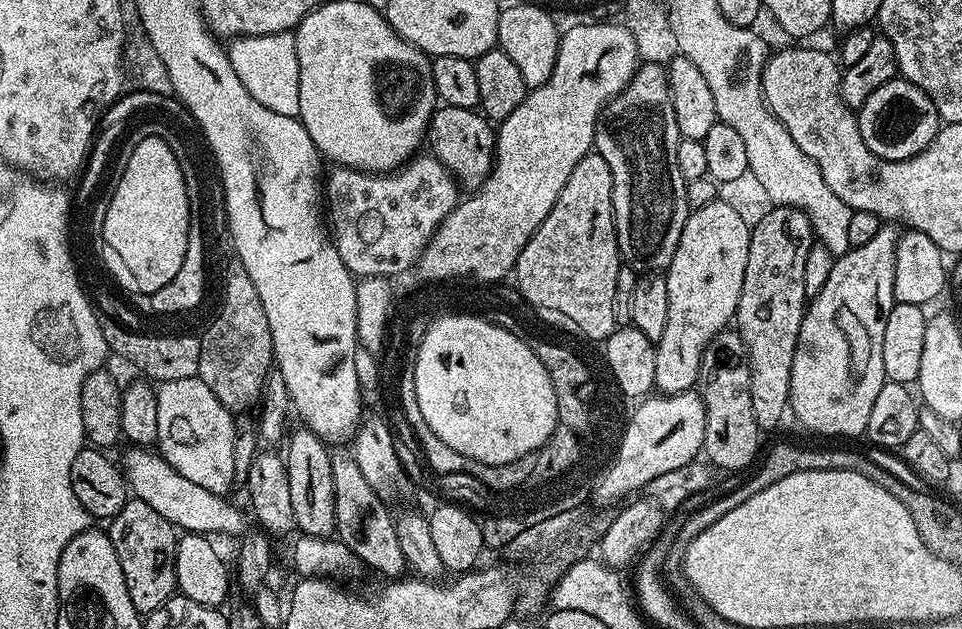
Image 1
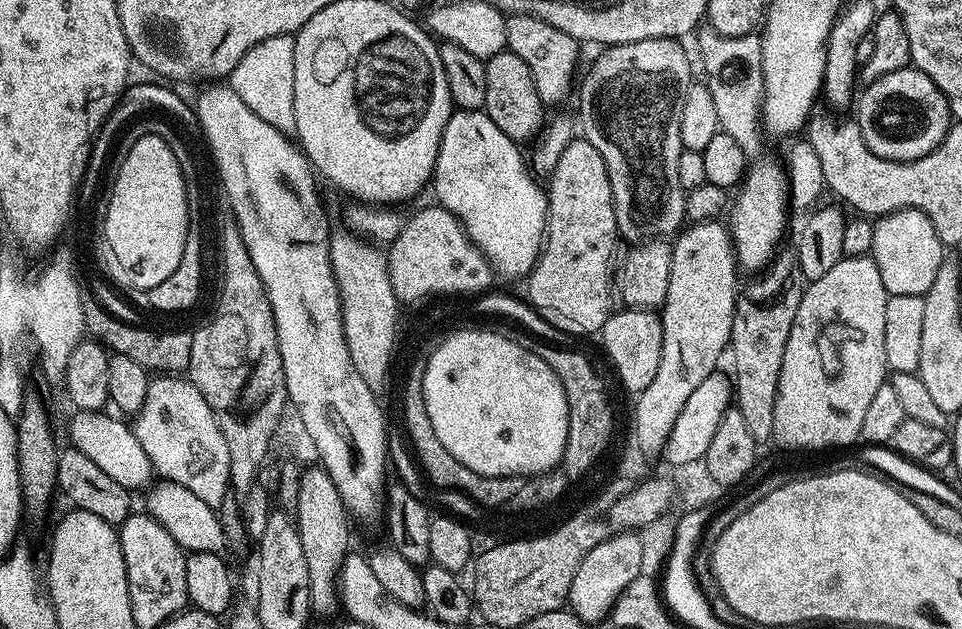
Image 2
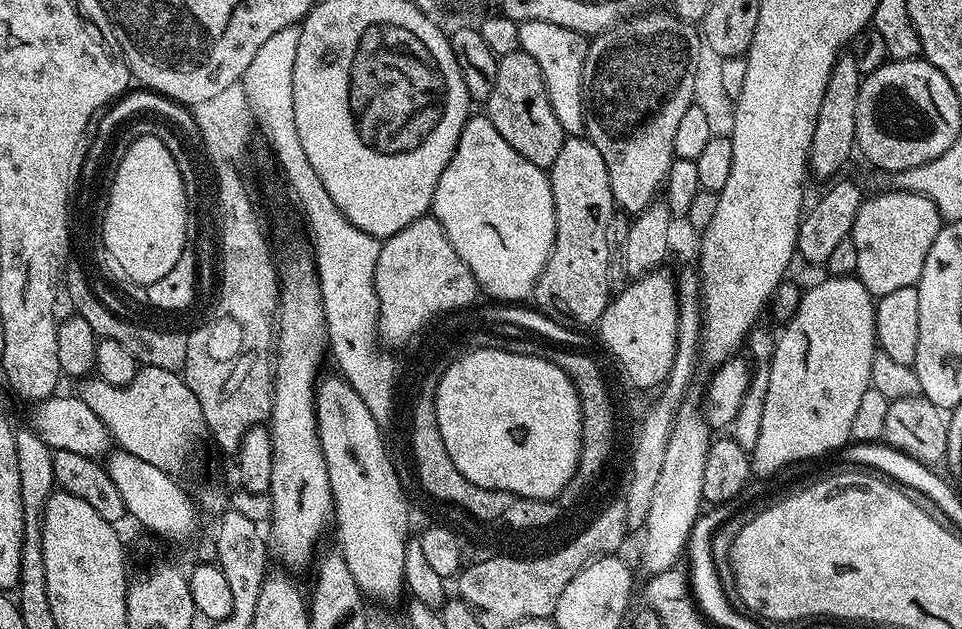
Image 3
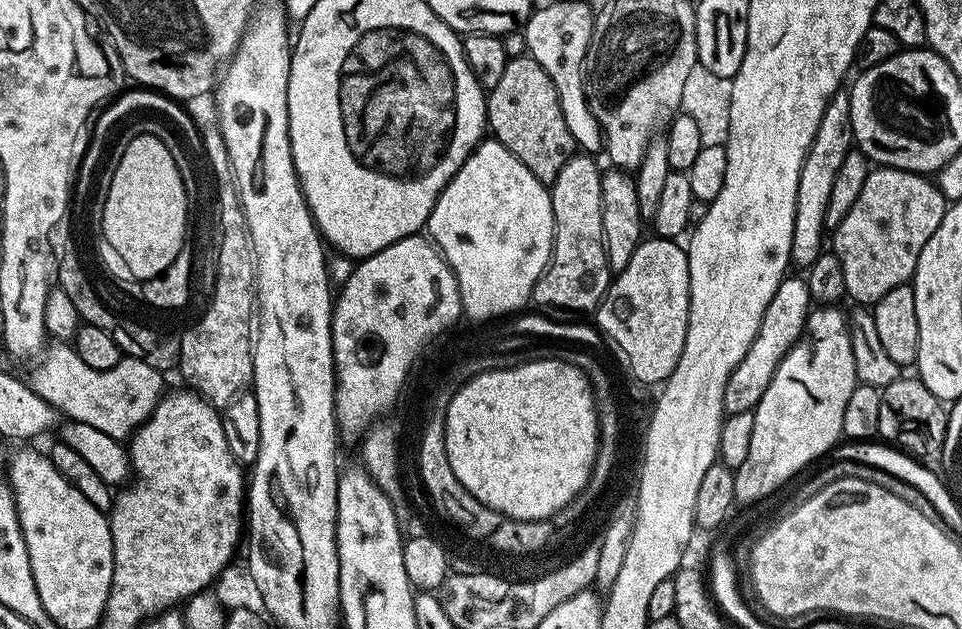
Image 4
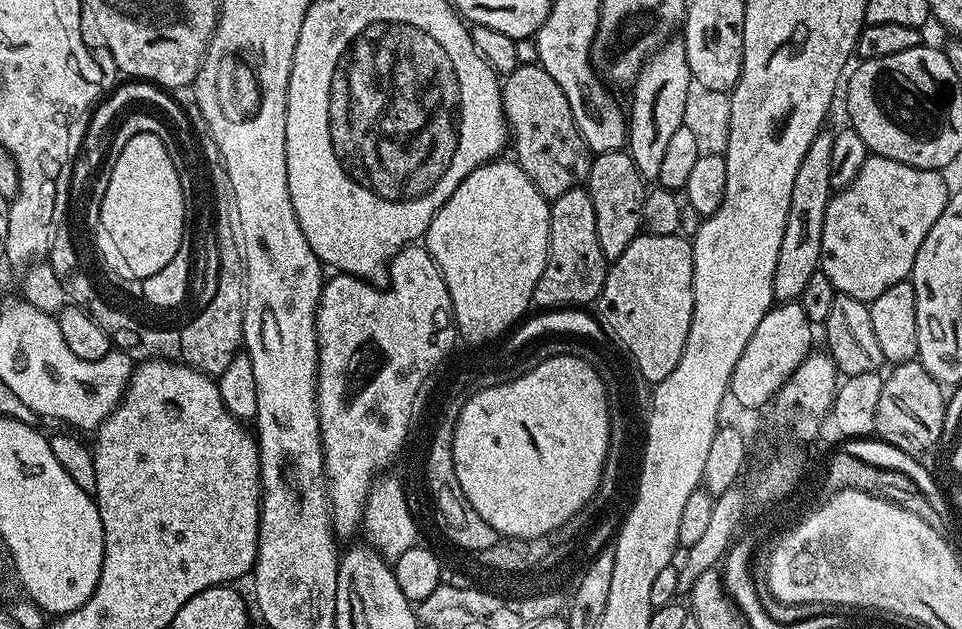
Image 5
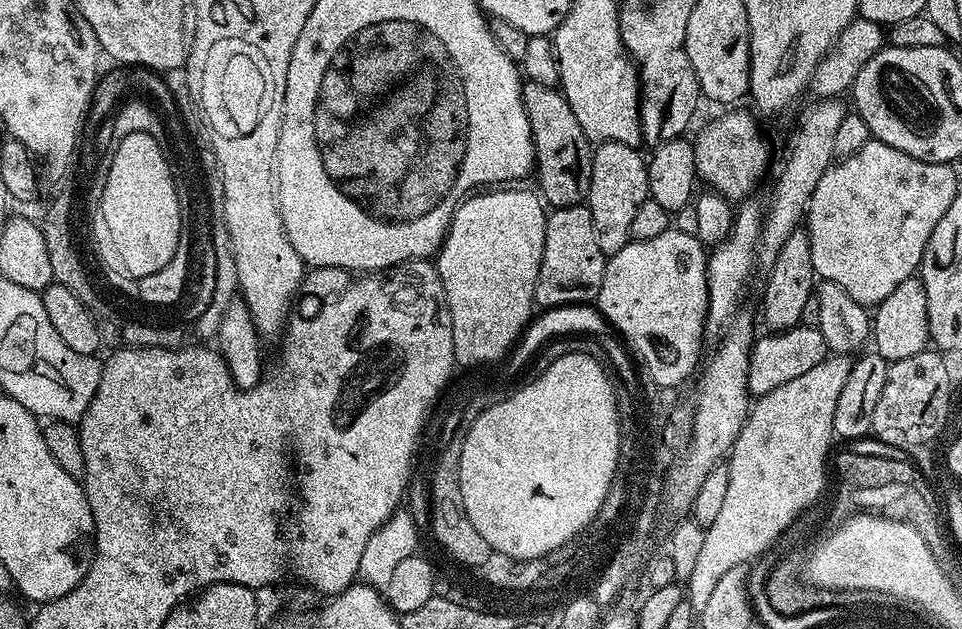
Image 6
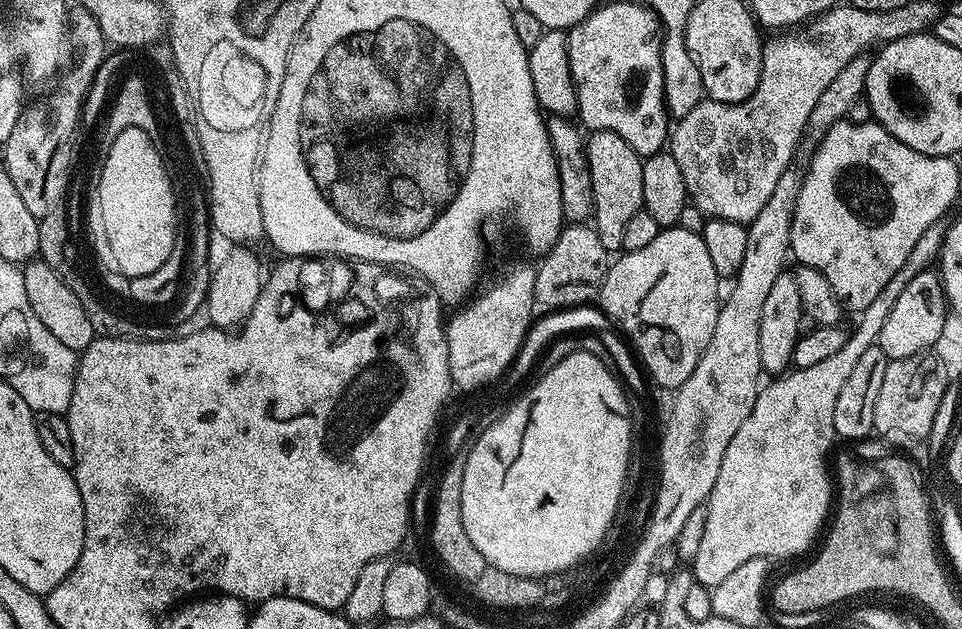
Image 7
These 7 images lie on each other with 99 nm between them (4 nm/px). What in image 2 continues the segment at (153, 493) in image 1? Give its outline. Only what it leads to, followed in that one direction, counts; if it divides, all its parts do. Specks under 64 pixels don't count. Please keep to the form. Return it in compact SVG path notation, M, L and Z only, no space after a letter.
M107 411L76 412L73 415L72 425L68 428L68 436L71 447L82 450L86 458L91 458L107 476L114 478L118 486L129 490L136 488L147 489L154 480L154 469L146 450L142 450L142 444L138 442L135 431L123 424L125 421L119 415L107 416Z

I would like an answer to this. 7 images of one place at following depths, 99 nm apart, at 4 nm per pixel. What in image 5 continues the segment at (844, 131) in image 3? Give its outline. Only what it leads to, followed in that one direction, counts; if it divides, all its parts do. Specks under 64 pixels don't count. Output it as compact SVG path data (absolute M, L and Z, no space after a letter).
M821 130L810 142L798 174L794 174L794 190L790 190L790 214L786 214L786 230L782 234L782 247L778 250L778 266L774 266L773 297L780 302L799 301L806 284L820 266L822 254L822 222L826 222L826 206L834 194L830 182L830 158L836 145L835 135Z

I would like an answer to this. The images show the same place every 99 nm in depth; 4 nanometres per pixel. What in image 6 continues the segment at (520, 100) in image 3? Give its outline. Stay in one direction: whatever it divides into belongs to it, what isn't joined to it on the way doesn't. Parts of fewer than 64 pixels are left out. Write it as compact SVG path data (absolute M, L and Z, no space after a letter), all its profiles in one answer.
M531 82L525 83L523 90L522 102L530 118L530 134L536 151L534 180L540 183L538 192L543 203L549 209L585 203L590 190L593 141L582 130L578 118L574 118L574 110L570 110L563 91Z

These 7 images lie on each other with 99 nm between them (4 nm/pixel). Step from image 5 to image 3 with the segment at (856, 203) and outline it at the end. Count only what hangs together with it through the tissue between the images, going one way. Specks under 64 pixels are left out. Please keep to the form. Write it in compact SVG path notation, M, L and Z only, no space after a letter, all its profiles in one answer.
M880 192L861 203L858 214L854 218L851 240L857 255L855 275L866 286L866 290L873 298L891 294L894 290L902 290L902 286L915 286L922 274L922 262L926 262L926 253L930 250L938 230L942 227L940 211L922 194L913 192Z

